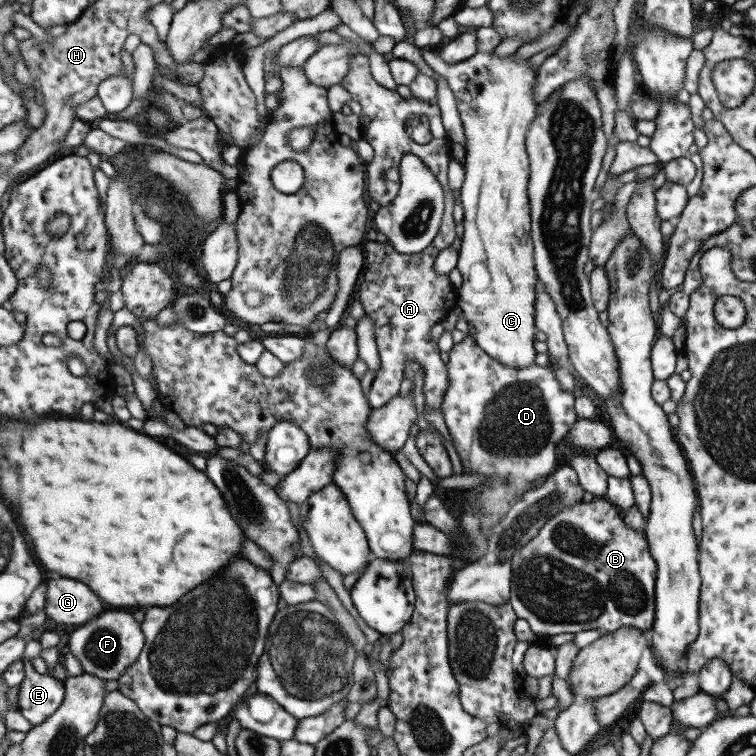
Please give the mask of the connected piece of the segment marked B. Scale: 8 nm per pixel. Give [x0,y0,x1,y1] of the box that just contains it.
[508,498,656,638]

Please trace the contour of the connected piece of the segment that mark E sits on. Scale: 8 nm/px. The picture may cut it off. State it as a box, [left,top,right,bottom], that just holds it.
[17,659,63,726]

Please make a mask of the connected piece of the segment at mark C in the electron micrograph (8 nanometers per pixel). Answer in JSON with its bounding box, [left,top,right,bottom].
[418,48,538,370]

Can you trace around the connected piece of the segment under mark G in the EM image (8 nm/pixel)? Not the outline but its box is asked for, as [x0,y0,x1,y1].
[44,578,104,625]

